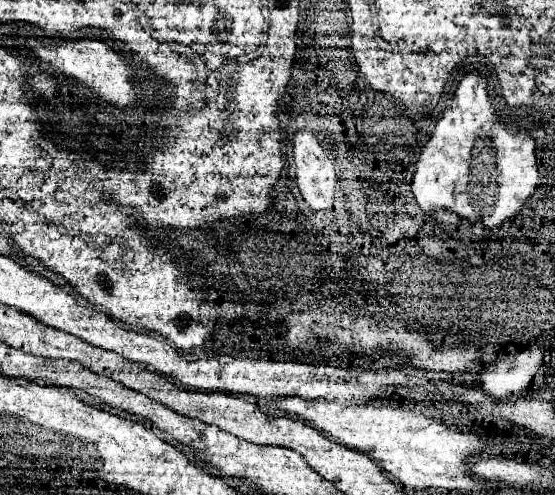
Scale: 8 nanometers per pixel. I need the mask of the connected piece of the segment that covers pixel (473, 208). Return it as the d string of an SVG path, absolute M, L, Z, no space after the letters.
M474 72L466 74L450 102L450 108L446 108L444 116L436 124L436 132L424 146L416 164L412 192L418 206L426 214L432 214L436 210L450 210L472 224L480 222L484 224L484 228L494 228L518 216L528 198L534 194L536 184L538 166L534 156L534 140L522 134L518 128L508 128L504 122L500 122L486 94L486 80Z

